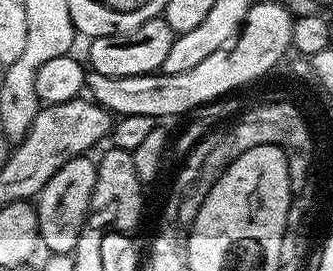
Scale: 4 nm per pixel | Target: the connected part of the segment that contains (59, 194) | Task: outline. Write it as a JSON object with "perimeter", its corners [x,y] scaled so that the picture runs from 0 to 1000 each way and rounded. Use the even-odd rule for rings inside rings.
{"perimeter":[[[252,572],[207,587],[195,616],[183,616],[135,675],[111,731],[105,775],[117,812],[117,886],[144,937],[222,934],[231,882],[243,867],[252,830],[261,827],[261,793],[273,782],[279,690],[291,675],[288,598],[270,594],[270,576]]]}

